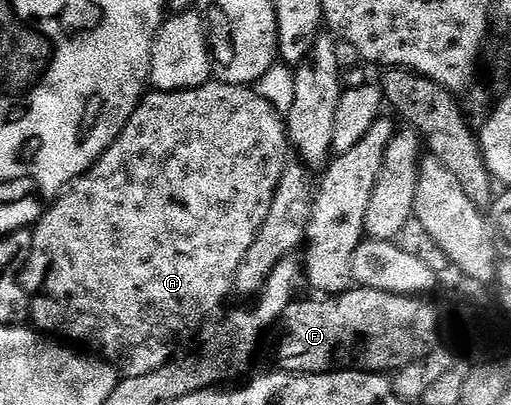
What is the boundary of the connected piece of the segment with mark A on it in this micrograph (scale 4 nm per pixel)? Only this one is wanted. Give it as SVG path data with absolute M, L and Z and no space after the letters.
M210 81L186 91L154 90L146 94L135 113L131 113L123 133L119 133L119 137L103 152L93 168L73 180L46 206L49 207L46 211L44 208L43 214L32 228L31 257L21 270L21 288L29 297L28 318L31 323L33 319L32 326L38 332L48 333L58 340L68 341L70 344L82 343L83 346L90 347L85 348L90 352L98 351L93 353L105 355L101 356L104 362L122 376L143 377L147 373L155 373L155 369L174 358L173 346L176 345L177 338L184 331L191 330L196 323L203 322L228 297L229 291L231 295L234 290L233 279L237 276L239 265L243 265L243 257L247 257L251 241L255 241L263 221L267 221L267 212L271 210L275 189L290 158L288 155L291 155L291 144L286 120L262 95L258 95L256 90L248 86Z

